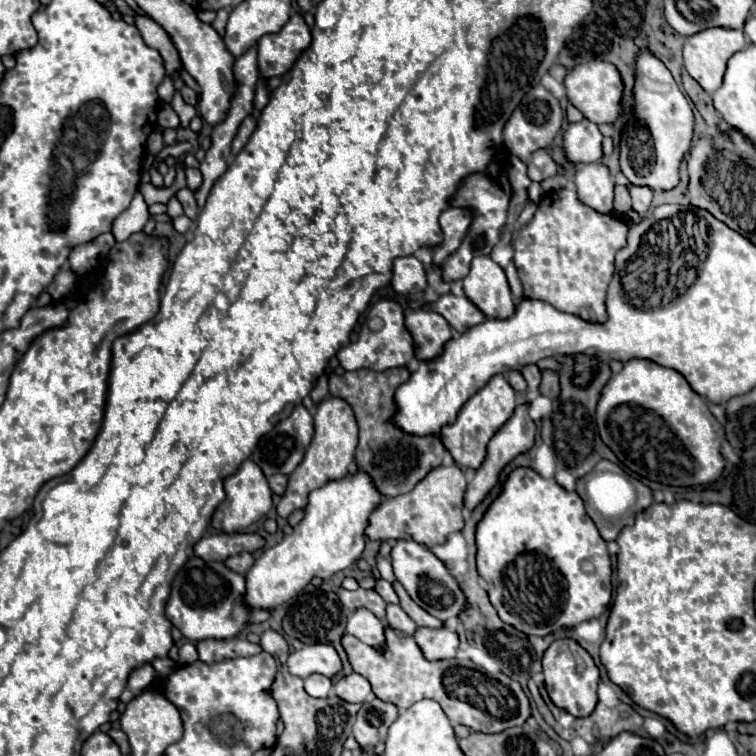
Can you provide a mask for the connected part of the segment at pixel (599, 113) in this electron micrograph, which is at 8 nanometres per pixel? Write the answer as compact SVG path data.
M592 60L586 64L578 64L570 70L566 76L566 94L570 102L592 122L596 124L614 124L614 120L622 114L622 94L624 94L624 82L620 72L616 72L614 64Z

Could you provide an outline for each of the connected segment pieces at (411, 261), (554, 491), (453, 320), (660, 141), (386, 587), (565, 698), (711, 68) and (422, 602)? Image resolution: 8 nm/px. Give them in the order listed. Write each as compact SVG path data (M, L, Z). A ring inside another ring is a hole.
M402 256L394 260L394 276L392 276L392 288L396 294L408 296L424 292L426 288L426 272L422 262L416 256Z
M516 468L500 498L496 498L476 530L478 544L478 574L486 580L486 590L498 616L512 624L518 632L528 636L548 636L558 628L574 628L580 622L598 618L610 604L610 558L606 542L600 538L598 528L588 518L584 502L576 492L566 492L554 478L544 480L530 468ZM584 562L590 562L590 572L584 570Z
M446 294L436 300L432 308L442 314L458 334L472 328L472 324L482 324L486 320L486 316L466 296Z
M642 52L636 62L636 86L634 86L634 116L624 128L624 140L620 148L620 168L634 186L648 186L652 190L672 190L680 184L680 164L690 150L694 130L694 112L678 90L670 70L650 52Z
M378 578L378 580L376 580L374 590L376 590L376 592L378 592L386 602L398 602L398 596L396 596L392 584L390 584L388 580L384 580L384 578Z
M564 638L564 640L552 642L550 648L544 652L542 670L544 670L544 680L546 680L546 692L558 708L570 712L576 718L586 718L594 712L598 704L596 690L600 682L600 672L592 656L582 646L578 646L576 640Z
M708 28L686 38L684 68L710 94L720 88L728 58L746 48L746 44L742 30Z
M396 540L392 548L392 568L396 574L396 580L406 588L410 598L424 608L434 618L446 622L452 616L458 616L464 606L464 594L454 580L454 576L448 572L448 568L422 544L414 540Z

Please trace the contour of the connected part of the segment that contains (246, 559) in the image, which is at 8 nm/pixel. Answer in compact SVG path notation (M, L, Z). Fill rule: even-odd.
M242 552L242 554L230 556L228 560L224 560L224 564L226 564L226 568L232 568L232 572L246 574L246 572L248 572L248 568L254 564L254 558L252 558L252 554Z

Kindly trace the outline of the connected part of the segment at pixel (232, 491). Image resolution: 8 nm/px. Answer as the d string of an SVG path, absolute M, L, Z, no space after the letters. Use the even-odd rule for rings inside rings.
M252 460L242 462L238 472L226 478L224 490L226 490L226 500L216 508L212 516L212 528L216 528L218 532L226 532L226 534L240 532L250 524L254 524L256 520L260 520L262 516L266 516L268 510L272 508L272 490L268 488L264 474Z

